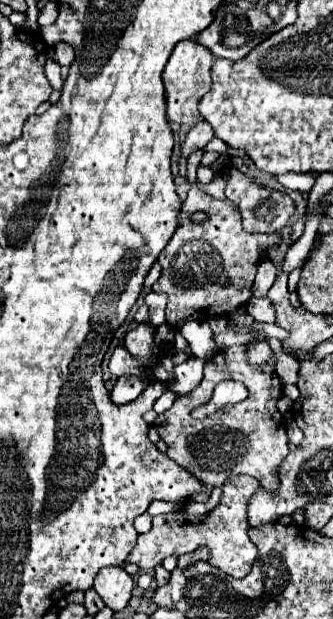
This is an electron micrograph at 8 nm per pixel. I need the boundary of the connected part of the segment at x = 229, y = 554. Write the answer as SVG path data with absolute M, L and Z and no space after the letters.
M239 475L239 477L229 477L227 485L223 485L223 495L221 503L207 515L189 515L185 509L175 511L175 513L165 513L153 517L153 527L149 533L139 535L137 545L133 553L127 557L129 563L135 563L139 569L147 571L157 567L167 555L185 555L193 553L199 547L209 547L211 557L209 563L215 565L217 569L225 571L227 575L241 579L251 571L251 565L257 557L257 549L247 537L247 501L259 489L259 481L249 477L249 475Z

